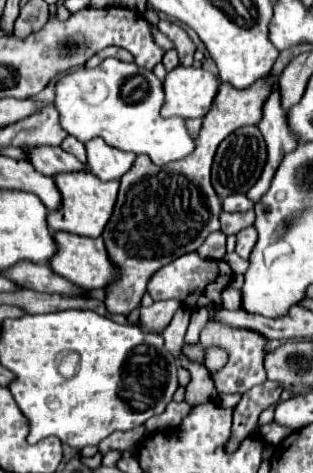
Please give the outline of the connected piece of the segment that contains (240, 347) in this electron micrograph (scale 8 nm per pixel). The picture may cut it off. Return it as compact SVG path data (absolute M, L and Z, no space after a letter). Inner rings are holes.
M208 323L208 327L202 331L200 335L200 343L194 347L184 345L184 353L194 359L194 361L204 361L204 349L210 345L218 345L222 349L226 349L230 353L230 359L226 363L224 369L220 369L218 373L212 375L214 385L218 389L218 393L246 393L248 389L252 389L254 385L260 385L262 381L266 381L266 371L264 371L264 343L266 339L254 331L246 331L246 329L232 329L228 325L222 323Z

